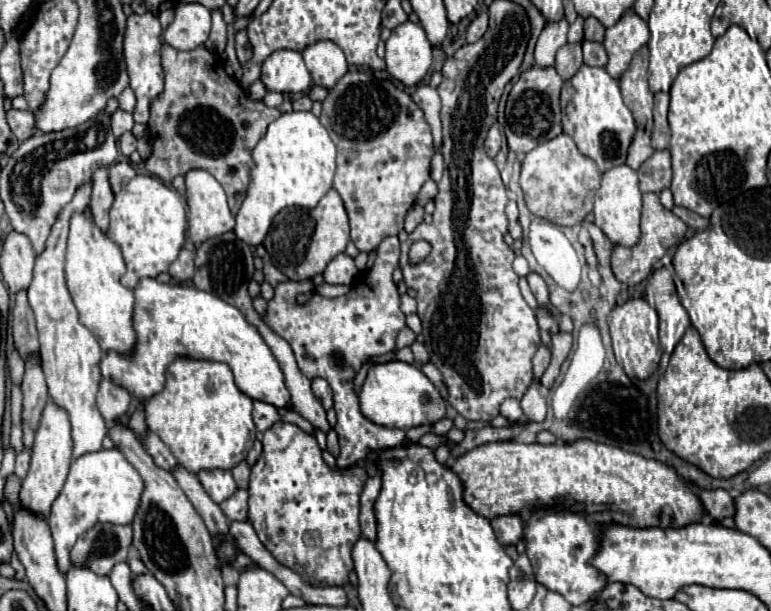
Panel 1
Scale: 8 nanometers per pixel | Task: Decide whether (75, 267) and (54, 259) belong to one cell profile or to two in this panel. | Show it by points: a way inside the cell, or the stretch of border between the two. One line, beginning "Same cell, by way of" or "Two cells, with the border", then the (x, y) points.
Two cells, with the border (90, 213), (74, 215), (70, 221), (65, 258), (65, 278), (68, 291), (78, 310), (80, 323), (96, 335), (99, 343)

